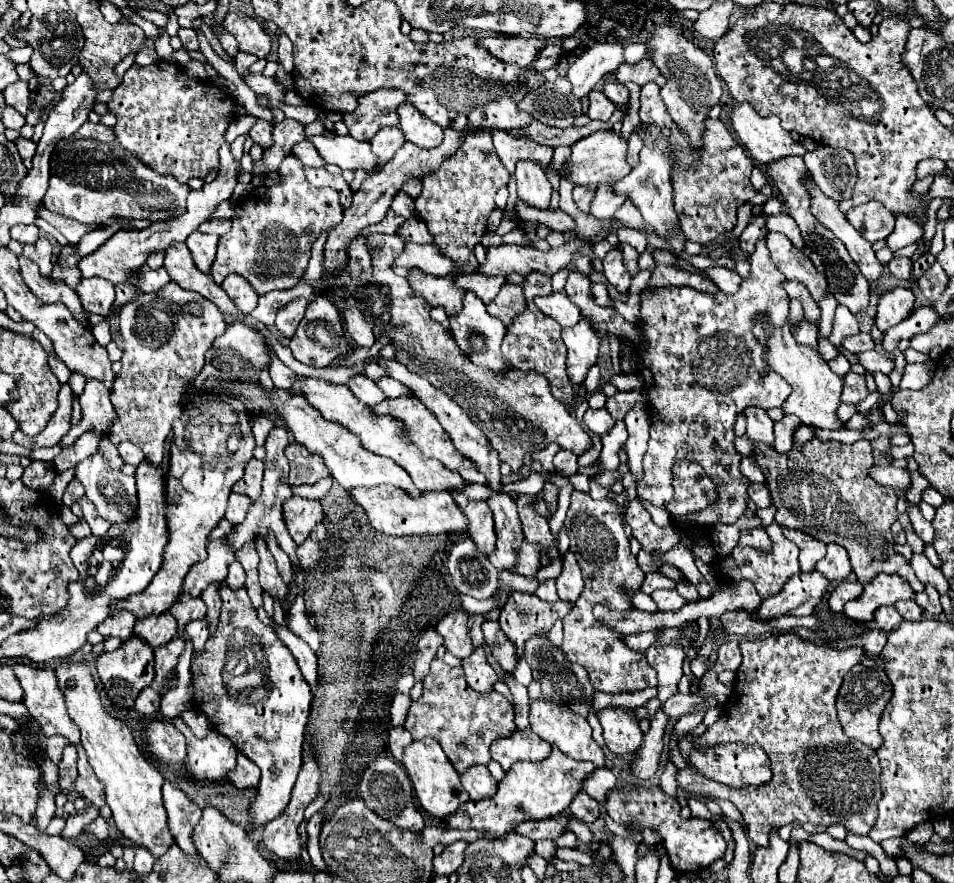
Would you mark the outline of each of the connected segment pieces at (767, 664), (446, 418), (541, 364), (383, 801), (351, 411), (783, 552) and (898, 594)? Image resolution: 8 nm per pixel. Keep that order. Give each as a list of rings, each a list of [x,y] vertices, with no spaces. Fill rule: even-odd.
[[[772,634],[766,638],[744,640],[740,642],[742,648],[742,666],[738,668],[736,682],[732,686],[732,694],[726,700],[720,718],[706,730],[704,736],[694,738],[686,736],[680,740],[680,752],[684,758],[694,748],[706,748],[714,744],[726,742],[742,742],[742,744],[758,744],[762,746],[772,762],[772,780],[758,788],[730,788],[718,782],[710,782],[688,764],[684,770],[678,770],[680,786],[696,796],[696,798],[722,798],[730,800],[742,814],[748,830],[748,838],[762,846],[768,842],[768,836],[774,828],[782,828],[794,820],[810,822],[814,826],[832,826],[842,824],[852,834],[868,834],[870,828],[876,824],[878,818],[878,802],[882,798],[880,790],[880,762],[876,750],[854,742],[848,738],[838,722],[836,712],[836,696],[844,674],[860,662],[862,648],[846,648],[846,650],[832,650],[826,646],[816,646],[810,642],[800,640],[796,634]]]
[[[390,358],[390,360],[380,360],[378,364],[384,366],[394,380],[402,382],[404,386],[408,386],[408,388],[420,398],[420,402],[436,414],[436,418],[440,420],[440,424],[446,426],[446,432],[450,434],[450,438],[452,438],[452,442],[456,444],[456,448],[458,448],[466,458],[470,458],[470,460],[478,466],[478,470],[486,476],[488,488],[492,488],[492,490],[502,488],[502,484],[500,484],[500,460],[498,460],[498,452],[494,452],[494,448],[492,448],[490,442],[486,440],[484,432],[466,416],[466,412],[462,412],[462,408],[460,408],[454,400],[450,400],[450,396],[446,396],[444,392],[440,392],[440,390],[436,390],[434,386],[430,386],[428,380],[424,380],[422,376],[418,376],[418,374],[406,370],[406,368],[402,368],[402,364],[398,364],[398,360]]]
[[[532,272],[530,276],[526,276],[522,290],[524,290],[528,304],[526,304],[526,310],[514,318],[514,324],[508,326],[508,332],[502,342],[502,354],[516,368],[520,368],[524,372],[534,370],[534,372],[546,376],[554,398],[560,402],[568,402],[574,394],[574,388],[570,384],[570,378],[566,376],[566,346],[562,342],[562,334],[560,334],[562,328],[558,324],[554,324],[554,320],[550,320],[548,316],[542,316],[542,312],[534,304],[536,294],[550,294],[552,292],[550,278],[542,276],[538,272]]]
[[[378,758],[374,764],[370,764],[360,782],[360,796],[370,810],[378,812],[378,816],[390,820],[392,824],[396,824],[402,830],[410,830],[410,832],[418,834],[424,828],[424,818],[416,810],[414,800],[412,800],[410,778],[406,776],[406,770],[398,762],[394,762],[390,758]]]
[[[302,378],[298,382],[294,382],[292,390],[290,390],[292,396],[304,396],[308,400],[308,404],[322,414],[322,418],[326,418],[328,422],[338,422],[342,424],[346,430],[350,430],[352,434],[360,436],[362,440],[362,446],[378,456],[386,456],[390,460],[394,460],[398,466],[402,466],[414,480],[414,484],[418,488],[422,488],[424,492],[430,492],[430,490],[458,490],[458,488],[464,488],[466,482],[456,474],[456,472],[450,472],[448,468],[444,468],[442,464],[438,464],[438,460],[430,460],[430,458],[424,458],[422,452],[418,450],[416,444],[412,444],[402,428],[402,422],[392,418],[392,416],[380,416],[380,414],[374,414],[370,410],[370,406],[362,404],[348,386],[344,384],[332,384],[332,382],[326,382],[326,380],[318,380],[318,378]]]
[[[774,522],[766,528],[770,540],[772,540],[772,548],[762,554],[760,550],[756,548],[750,548],[750,546],[738,546],[732,550],[732,560],[738,564],[738,570],[732,572],[728,578],[724,578],[724,584],[738,584],[740,580],[750,580],[754,586],[756,586],[756,592],[760,594],[762,600],[778,594],[782,590],[782,586],[786,584],[786,580],[790,580],[792,576],[800,574],[800,566],[798,566],[798,546],[794,546],[784,534],[782,534],[782,528]]]
[[[878,574],[870,584],[864,586],[862,596],[846,602],[844,614],[854,622],[872,622],[874,612],[880,606],[892,606],[898,600],[914,598],[910,584],[898,574]]]

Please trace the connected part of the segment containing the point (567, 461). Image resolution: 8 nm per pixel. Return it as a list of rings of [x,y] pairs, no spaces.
[[[560,450],[554,456],[554,466],[556,472],[562,476],[574,476],[578,472],[578,456],[572,454],[570,450]]]

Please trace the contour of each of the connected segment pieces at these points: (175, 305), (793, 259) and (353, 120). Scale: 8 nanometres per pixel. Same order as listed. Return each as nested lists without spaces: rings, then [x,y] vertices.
[[[168,282],[160,292],[154,294],[138,294],[132,302],[118,310],[118,316],[120,334],[124,338],[124,354],[122,370],[116,374],[110,396],[118,422],[110,424],[106,436],[112,440],[112,444],[120,444],[124,440],[138,444],[138,448],[146,452],[146,458],[152,464],[160,464],[164,458],[164,444],[172,434],[172,424],[182,416],[184,404],[190,400],[192,382],[204,366],[204,354],[212,346],[214,338],[224,334],[226,322],[222,312],[218,312],[210,300],[198,296],[198,292],[180,288],[176,282]]]
[[[770,232],[768,250],[772,254],[774,264],[788,280],[798,280],[798,282],[806,284],[806,288],[810,290],[810,294],[816,302],[820,302],[826,296],[826,288],[828,288],[826,276],[822,272],[818,272],[816,266],[812,264],[812,260],[802,250],[798,250],[784,234]]]
[[[376,90],[358,98],[354,112],[344,114],[344,122],[350,130],[350,136],[358,140],[370,140],[380,126],[396,126],[398,114],[396,108],[406,102],[402,90]]]

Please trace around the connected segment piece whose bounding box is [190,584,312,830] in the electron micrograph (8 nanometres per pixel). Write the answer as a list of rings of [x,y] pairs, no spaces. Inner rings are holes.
[[[222,584],[220,596],[224,604],[218,628],[214,636],[208,638],[202,654],[192,660],[190,666],[194,702],[198,710],[208,716],[214,730],[222,732],[240,754],[250,758],[262,770],[256,796],[248,806],[252,828],[258,830],[282,816],[290,802],[290,792],[302,764],[302,742],[310,716],[312,692],[308,682],[302,678],[296,658],[276,632],[258,620],[246,590],[242,588],[234,592]],[[230,648],[264,648],[264,658],[266,654],[268,658],[262,660],[262,664],[252,658],[248,662],[248,670],[238,672],[238,660],[228,656],[232,654]]]

